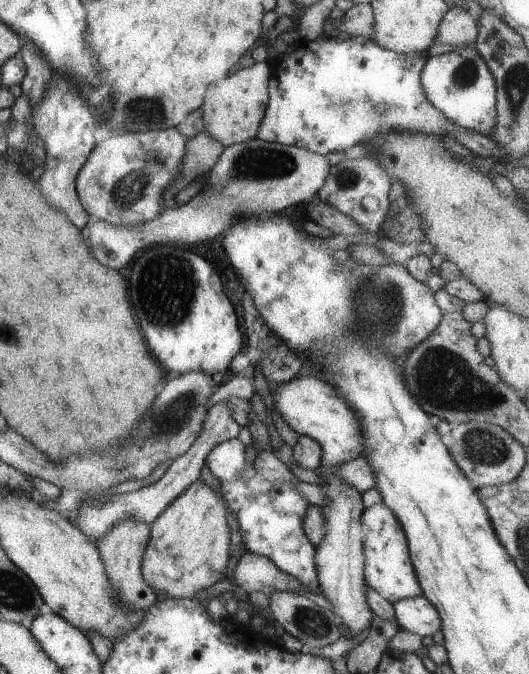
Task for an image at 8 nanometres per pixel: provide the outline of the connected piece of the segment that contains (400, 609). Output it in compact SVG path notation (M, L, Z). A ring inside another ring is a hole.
M424 595L397 600L393 604L393 609L399 628L405 631L419 634L424 638L441 630L440 615Z

